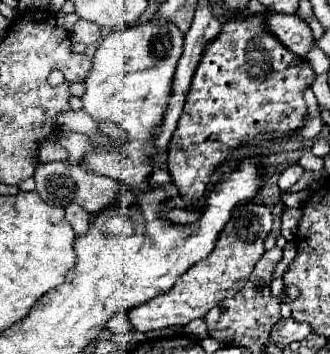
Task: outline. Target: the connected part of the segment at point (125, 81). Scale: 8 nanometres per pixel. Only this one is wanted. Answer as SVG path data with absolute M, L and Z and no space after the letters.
M152 18L144 24L110 32L98 46L94 58L92 58L92 70L86 78L86 92L82 96L84 110L98 122L114 122L126 130L126 146L122 150L108 150L102 146L94 146L96 152L88 154L84 158L84 164L90 172L110 176L118 180L124 188L134 188L140 186L152 172L152 132L156 126L160 126L164 118L164 110L168 106L170 98L170 86L174 78L176 64L182 56L182 44L184 44L184 34L174 26L172 22L162 22L162 18Z

